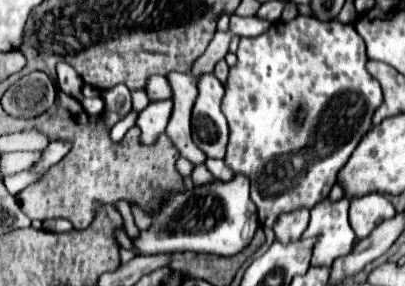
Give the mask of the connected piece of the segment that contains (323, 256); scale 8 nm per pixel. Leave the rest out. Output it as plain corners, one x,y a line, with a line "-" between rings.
320,200
310,210
310,224
302,238
310,236
318,236
318,246
314,246
312,254
312,266
332,266
336,258
350,254
356,236
348,222
348,200

